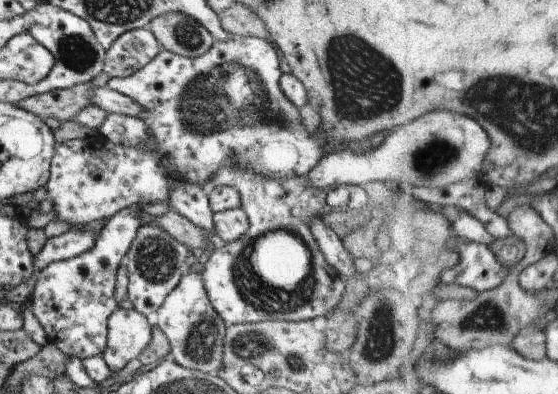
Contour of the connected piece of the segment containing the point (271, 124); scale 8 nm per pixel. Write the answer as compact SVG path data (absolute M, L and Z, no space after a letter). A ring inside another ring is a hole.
M235 36L235 38L228 41L215 40L214 45L205 54L195 58L173 54L173 52L162 48L159 54L151 62L147 63L147 66L140 68L137 72L131 73L128 77L109 79L107 84L109 88L127 95L146 110L146 118L143 120L145 120L150 128L150 140L143 145L134 147L113 144L111 141L102 137L85 137L84 139L74 139L58 144L50 162L50 179L45 186L47 189L47 199L53 204L52 210L55 212L56 219L61 220L61 222L67 222L70 226L87 226L89 222L95 222L95 220L110 219L114 214L117 214L117 212L124 208L141 208L143 204L153 203L155 201L168 202L170 184L173 181L188 180L192 183L200 184L203 190L209 194L211 186L209 186L208 180L219 168L225 165L232 165L233 163L249 167L260 175L267 175L277 180L292 179L297 175L307 175L321 158L323 158L323 152L327 152L329 148L320 138L318 131L315 132L314 136L309 136L305 128L301 125L302 121L299 115L299 109L284 97L279 82L282 75L279 69L279 60L280 56L278 56L274 46L265 39Z

